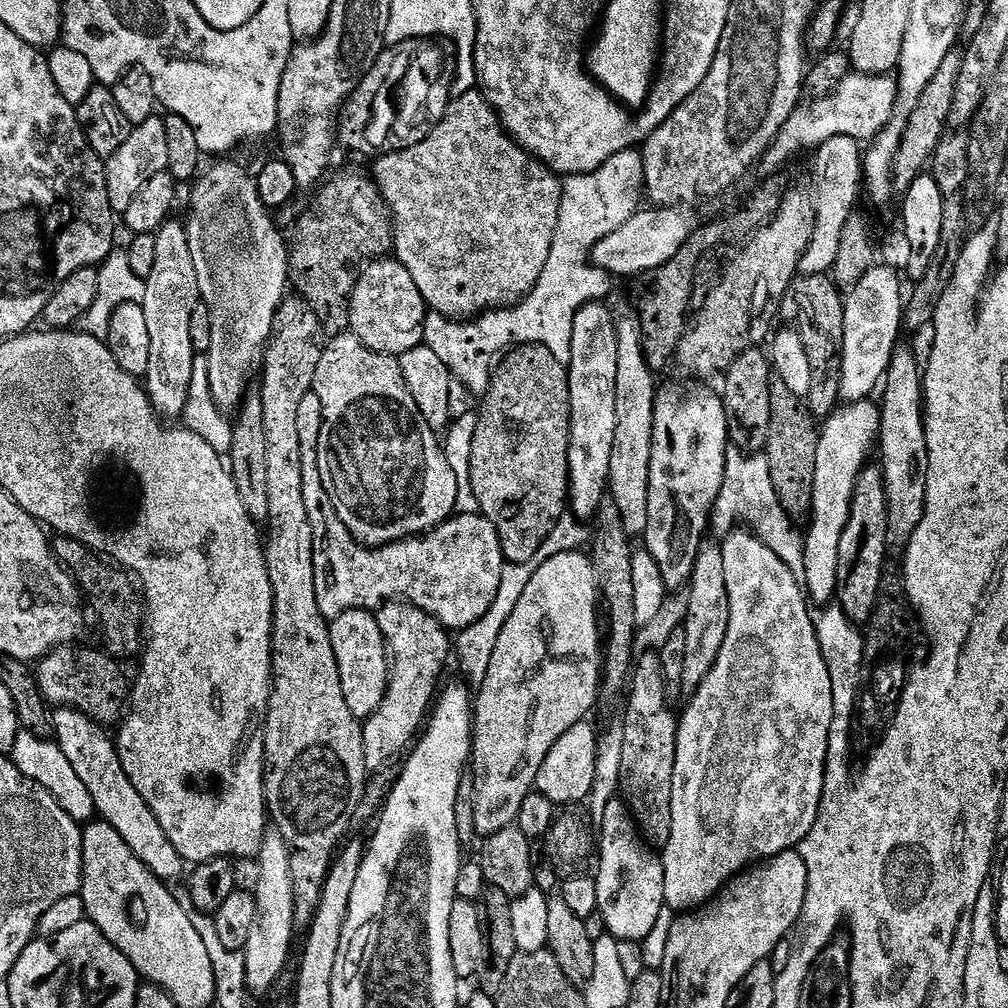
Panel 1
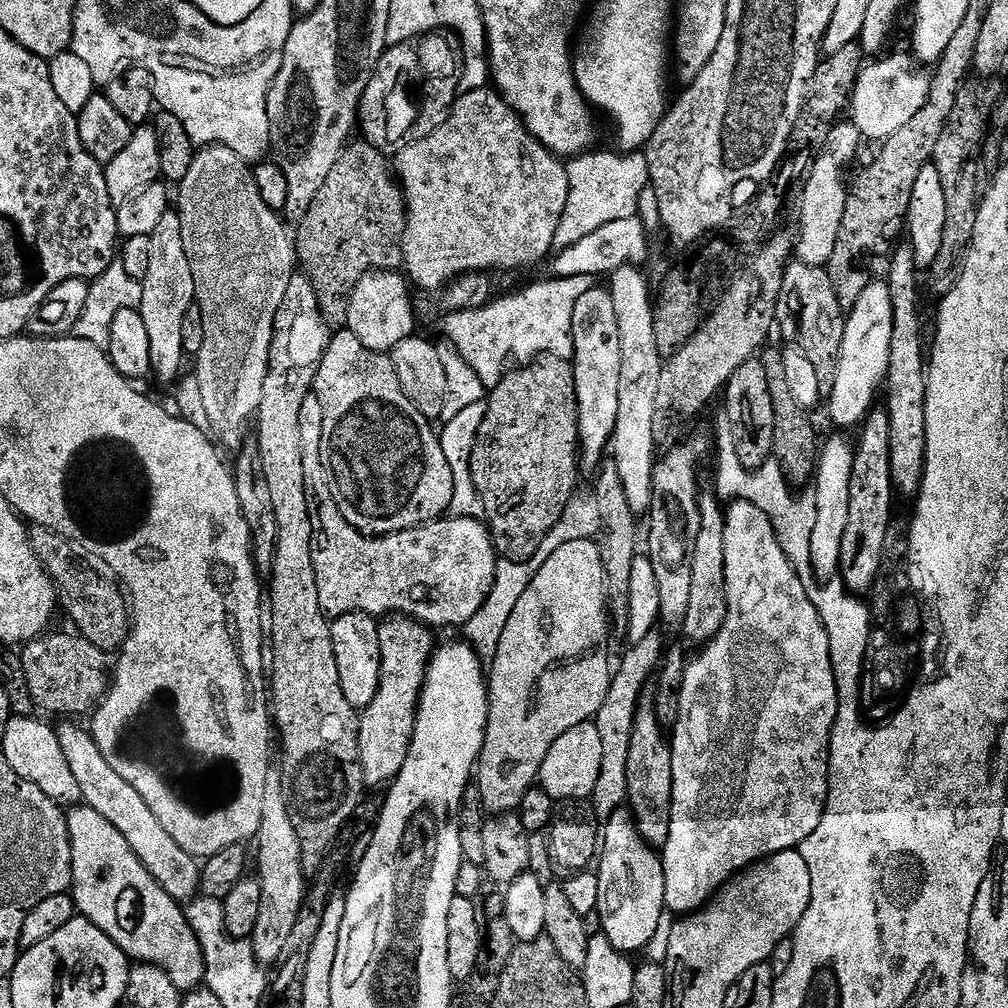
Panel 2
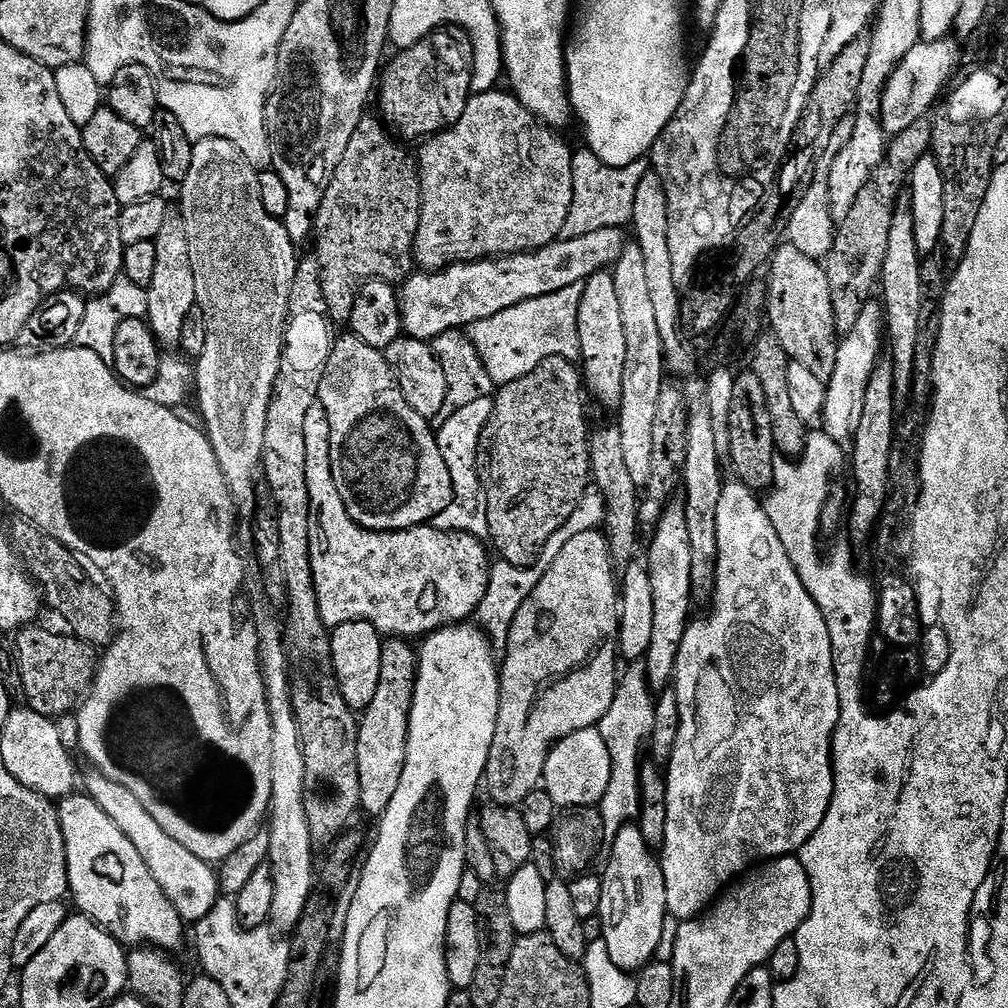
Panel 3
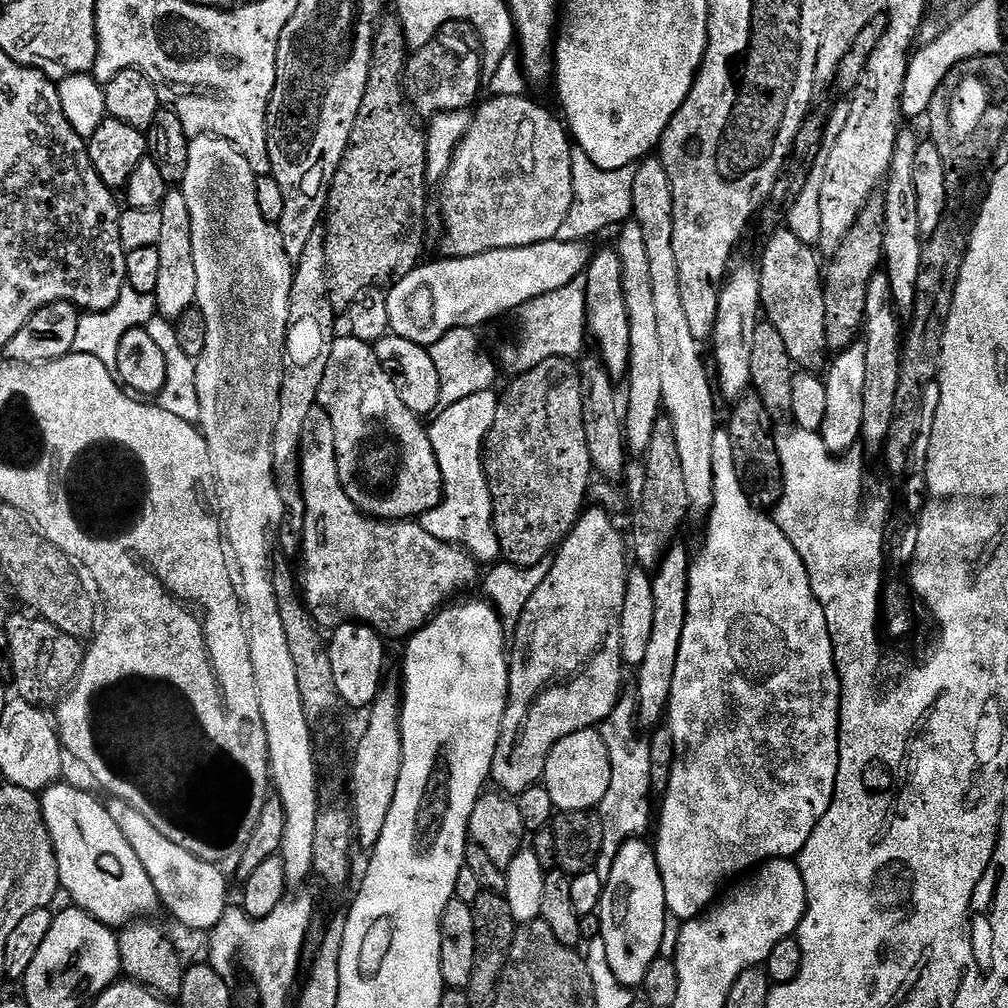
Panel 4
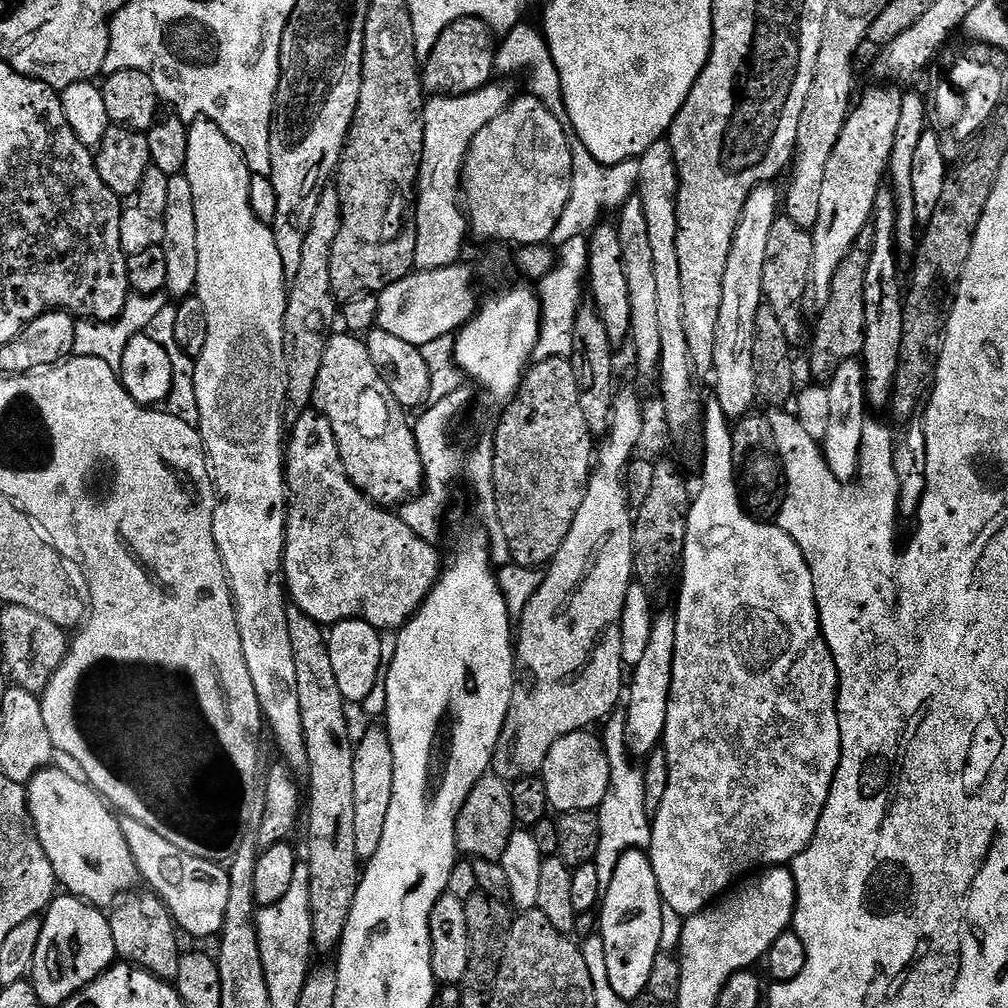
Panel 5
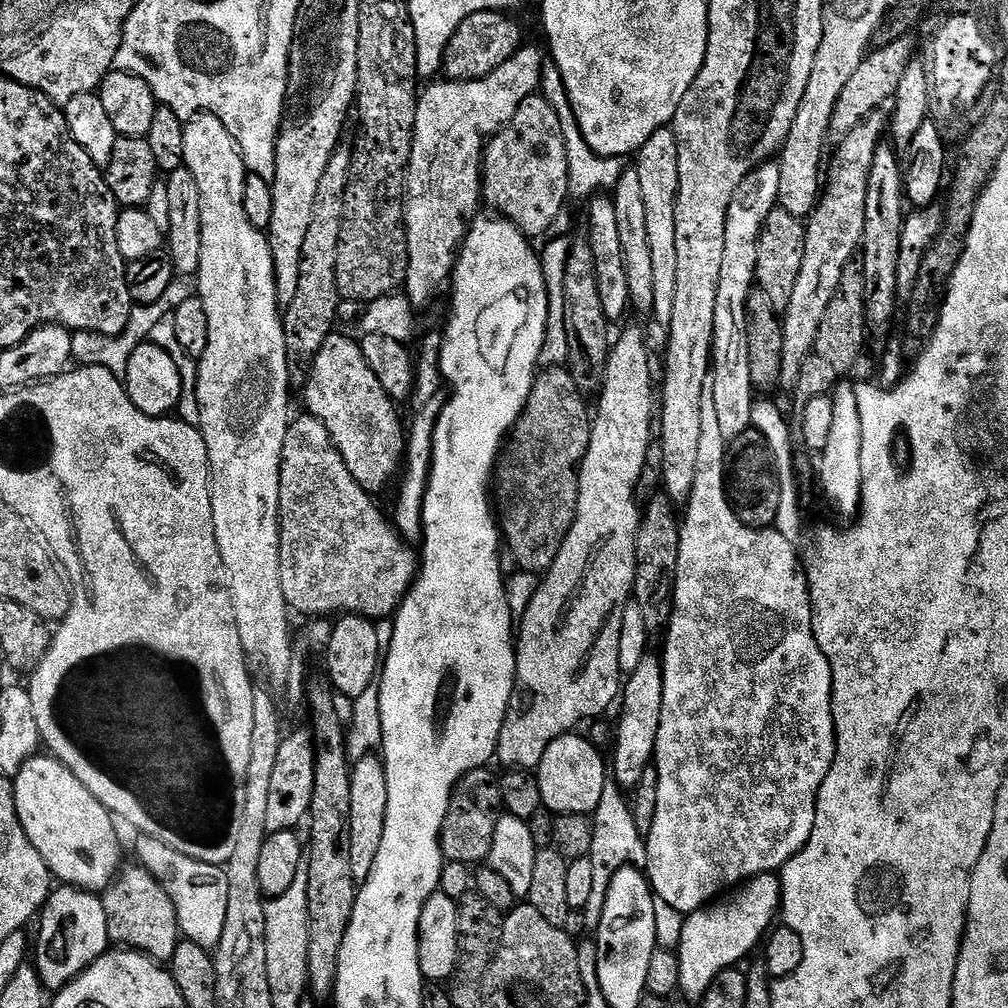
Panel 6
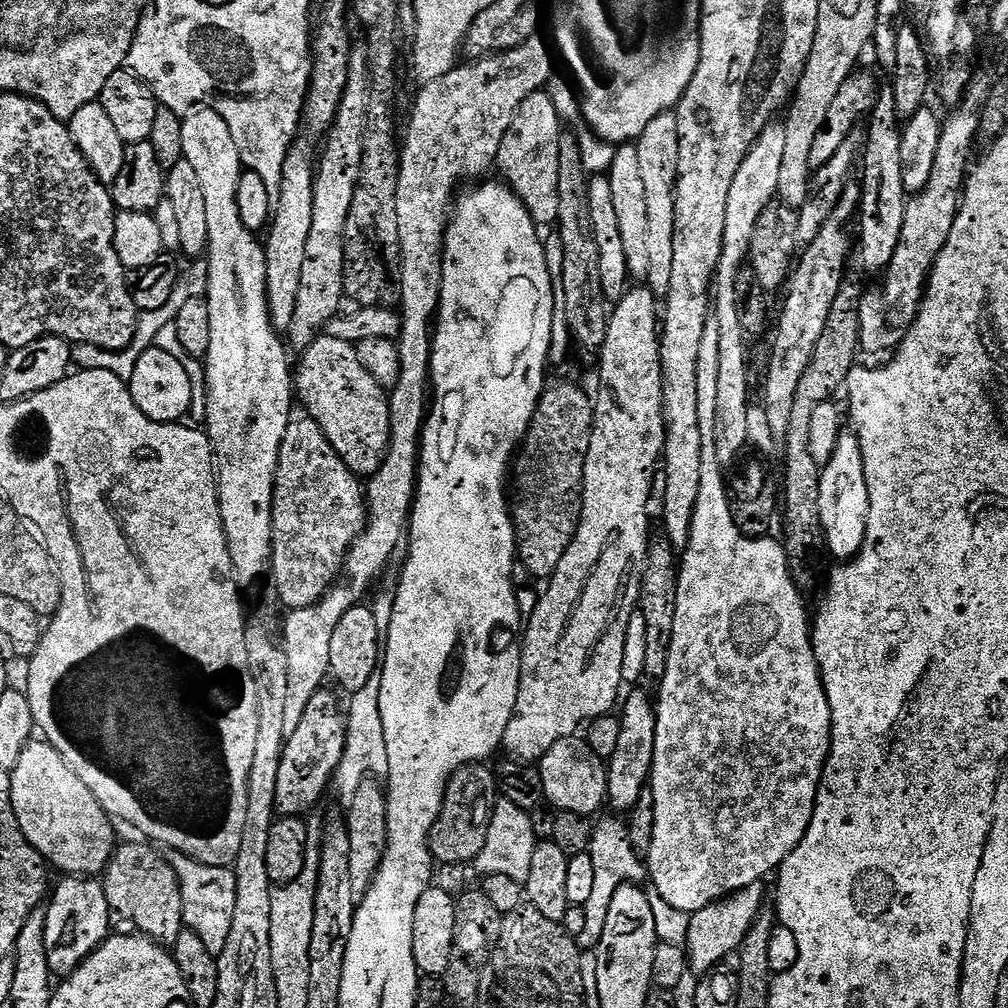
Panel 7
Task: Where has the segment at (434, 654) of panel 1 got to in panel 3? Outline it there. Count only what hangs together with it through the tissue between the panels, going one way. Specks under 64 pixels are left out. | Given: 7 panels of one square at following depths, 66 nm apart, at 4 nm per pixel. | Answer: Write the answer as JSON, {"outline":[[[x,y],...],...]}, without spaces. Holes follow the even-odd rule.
{"outline":[[[388,638],[382,646],[382,674],[378,674],[378,691],[370,706],[366,706],[358,720],[356,730],[356,761],[360,783],[360,808],[373,818],[384,815],[390,806],[402,770],[406,766],[408,745],[408,719],[412,713],[412,699],[416,689],[416,662],[418,652],[404,638]]]}

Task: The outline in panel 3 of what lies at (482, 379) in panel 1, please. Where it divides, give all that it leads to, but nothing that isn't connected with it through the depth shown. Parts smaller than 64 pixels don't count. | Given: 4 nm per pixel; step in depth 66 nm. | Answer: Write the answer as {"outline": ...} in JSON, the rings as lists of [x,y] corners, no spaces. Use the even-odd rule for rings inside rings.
{"outline":[[[577,151],[572,157],[574,194],[563,235],[581,236],[590,234],[602,226],[627,225],[634,214],[634,194],[638,190],[638,182],[642,182],[649,170],[650,164],[647,159],[630,162],[630,166],[611,168],[603,164],[593,152]],[[580,288],[558,290],[554,294],[546,294],[542,298],[530,298],[526,302],[518,302],[518,306],[510,306],[502,310],[502,314],[494,314],[494,318],[482,318],[469,324],[466,335],[477,348],[478,358],[482,360],[490,378],[496,386],[503,386],[530,374],[546,358],[562,358],[563,360],[579,361],[580,339],[576,323],[578,322],[578,302]]]}

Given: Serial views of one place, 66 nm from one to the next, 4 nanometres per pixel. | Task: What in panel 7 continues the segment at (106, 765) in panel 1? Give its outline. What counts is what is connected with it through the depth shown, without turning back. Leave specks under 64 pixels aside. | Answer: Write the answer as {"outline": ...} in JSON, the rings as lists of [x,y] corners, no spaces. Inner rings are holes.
{"outline":[[[169,851],[166,859],[174,874],[180,879],[182,890],[182,906],[184,907],[184,922],[189,932],[196,932],[198,938],[210,954],[219,958],[226,946],[226,938],[230,938],[230,925],[234,923],[234,898],[236,897],[236,874],[231,867],[219,868],[218,866],[206,866],[197,860],[191,860],[183,856],[181,852]]]}

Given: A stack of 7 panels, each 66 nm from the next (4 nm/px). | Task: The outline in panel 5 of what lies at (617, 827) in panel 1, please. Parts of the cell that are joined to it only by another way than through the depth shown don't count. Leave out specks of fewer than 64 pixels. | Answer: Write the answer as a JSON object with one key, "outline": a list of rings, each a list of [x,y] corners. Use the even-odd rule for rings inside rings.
{"outline":[[[635,850],[622,854],[609,889],[602,893],[602,907],[598,912],[598,933],[605,943],[610,986],[615,994],[626,1001],[636,1000],[648,991],[650,969],[654,967],[654,958],[661,951],[664,906],[649,853]]]}

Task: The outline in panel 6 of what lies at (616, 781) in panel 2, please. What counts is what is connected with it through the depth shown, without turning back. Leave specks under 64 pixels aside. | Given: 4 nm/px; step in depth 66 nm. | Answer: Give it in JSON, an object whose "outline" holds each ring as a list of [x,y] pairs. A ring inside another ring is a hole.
{"outline":[[[610,782],[604,788],[602,801],[593,813],[592,821],[594,824],[594,841],[589,860],[592,861],[594,869],[593,893],[590,894],[590,899],[583,912],[589,931],[594,932],[601,924],[606,894],[609,893],[610,882],[613,881],[614,874],[629,866],[645,867],[648,862],[648,848],[644,835],[638,830],[627,795],[614,782]]]}

